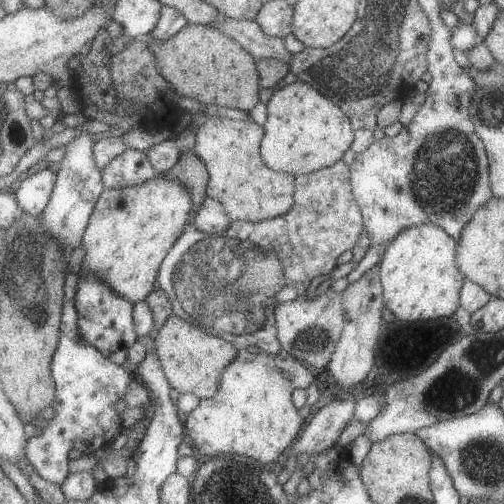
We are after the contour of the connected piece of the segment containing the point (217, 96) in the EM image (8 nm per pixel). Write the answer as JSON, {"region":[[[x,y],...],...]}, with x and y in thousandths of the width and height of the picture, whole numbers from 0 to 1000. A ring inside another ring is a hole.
{"region":[[[375,46],[367,58],[335,75],[335,79],[315,79],[294,73],[296,95],[312,113],[312,123],[319,151],[337,163],[339,175],[355,188],[391,198],[403,210],[438,208],[460,216],[478,216],[488,224],[510,210],[514,202],[516,147],[502,113],[474,83],[462,79],[438,58],[419,50],[395,46]]]}

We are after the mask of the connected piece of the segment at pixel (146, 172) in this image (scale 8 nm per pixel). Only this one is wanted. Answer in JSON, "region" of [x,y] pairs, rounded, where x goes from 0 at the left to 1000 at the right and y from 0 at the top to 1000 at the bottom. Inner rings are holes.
{"region":[[[256,296],[226,313],[204,337],[212,375],[234,375],[282,367],[306,355],[313,341],[290,302]]]}

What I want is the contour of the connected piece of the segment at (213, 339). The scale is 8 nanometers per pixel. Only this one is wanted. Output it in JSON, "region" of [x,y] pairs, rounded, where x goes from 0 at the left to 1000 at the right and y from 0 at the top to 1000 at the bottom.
{"region":[[[347,621],[339,623],[327,647],[315,655],[308,675],[313,704],[341,768],[359,782],[389,782],[397,792],[423,790],[435,778],[444,734],[474,700],[460,679],[438,667],[407,663],[407,655],[393,651],[393,643],[355,631]]]}

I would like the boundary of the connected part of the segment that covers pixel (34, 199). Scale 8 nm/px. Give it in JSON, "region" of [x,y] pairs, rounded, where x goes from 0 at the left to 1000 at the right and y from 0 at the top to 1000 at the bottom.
{"region":[[[89,331],[42,361],[32,387],[46,421],[81,427],[101,397],[113,343]]]}

